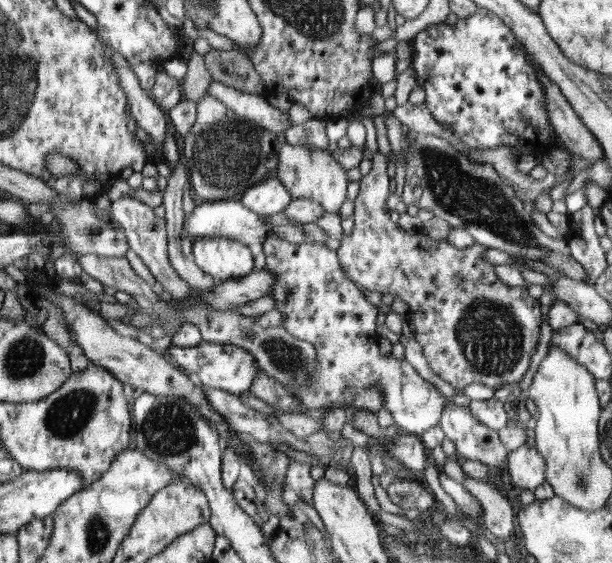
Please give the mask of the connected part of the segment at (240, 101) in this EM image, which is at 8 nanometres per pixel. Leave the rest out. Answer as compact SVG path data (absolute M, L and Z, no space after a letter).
M211 80L209 83L207 94L219 99L237 115L251 119L252 122L259 123L261 127L266 127L267 131L273 131L277 135L287 131L289 127L295 124L291 123L287 112L272 106L271 102L263 95L250 94L248 91L236 87L232 88L215 80Z

